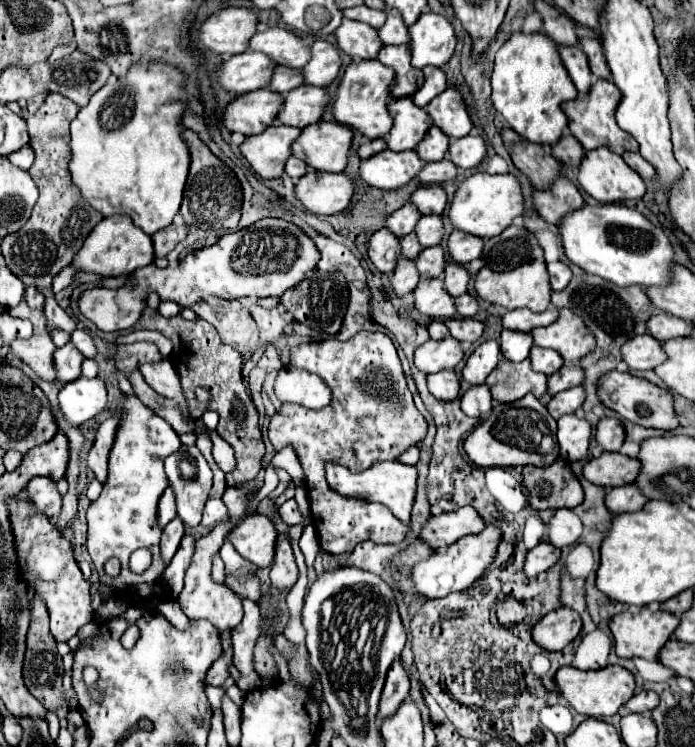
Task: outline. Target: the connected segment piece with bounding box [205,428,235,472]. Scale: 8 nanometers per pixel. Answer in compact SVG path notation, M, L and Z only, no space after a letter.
M205 430L207 432L207 436L211 438L211 442L213 442L213 448L215 448L215 452L213 452L213 456L215 456L215 462L217 462L217 466L223 470L223 472L231 472L233 470L233 466L235 466L235 456L233 456L233 448L221 438L221 436L217 436L217 432L215 430Z

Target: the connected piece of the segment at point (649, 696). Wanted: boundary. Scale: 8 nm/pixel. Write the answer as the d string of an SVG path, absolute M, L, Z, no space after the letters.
M641 690L639 694L633 694L629 700L627 700L627 708L629 712L639 712L639 714L649 714L655 706L659 704L659 696L655 692L647 692L647 690Z

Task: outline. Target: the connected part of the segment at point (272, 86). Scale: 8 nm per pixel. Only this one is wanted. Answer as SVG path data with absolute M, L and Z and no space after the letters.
M275 66L273 76L271 76L271 82L269 82L269 90L279 92L279 94L285 94L285 92L289 92L289 90L293 90L293 88L299 88L301 84L303 84L303 74L301 74L301 70Z

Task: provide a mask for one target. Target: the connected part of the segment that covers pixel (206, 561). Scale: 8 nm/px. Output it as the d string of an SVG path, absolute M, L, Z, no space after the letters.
M223 520L207 536L197 538L197 544L195 544L197 548L195 548L195 554L193 554L193 562L191 562L187 574L185 574L185 588L177 598L177 602L181 604L181 610L187 614L189 620L199 620L199 618L207 620L217 628L219 634L225 632L225 630L237 628L243 620L243 606L241 606L241 600L237 598L237 594L233 590L229 590L225 584L215 584L211 580L211 558L221 550L223 538L227 536L229 530L231 530L229 520Z

